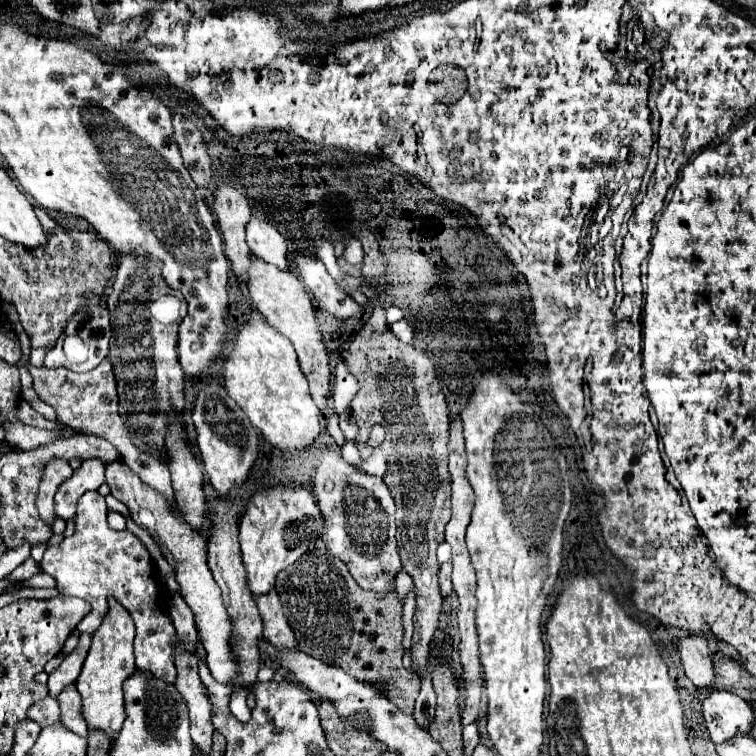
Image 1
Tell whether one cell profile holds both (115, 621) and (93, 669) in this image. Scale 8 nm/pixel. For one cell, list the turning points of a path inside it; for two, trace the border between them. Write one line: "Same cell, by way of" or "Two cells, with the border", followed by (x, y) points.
Same cell, by way of (96, 644)

